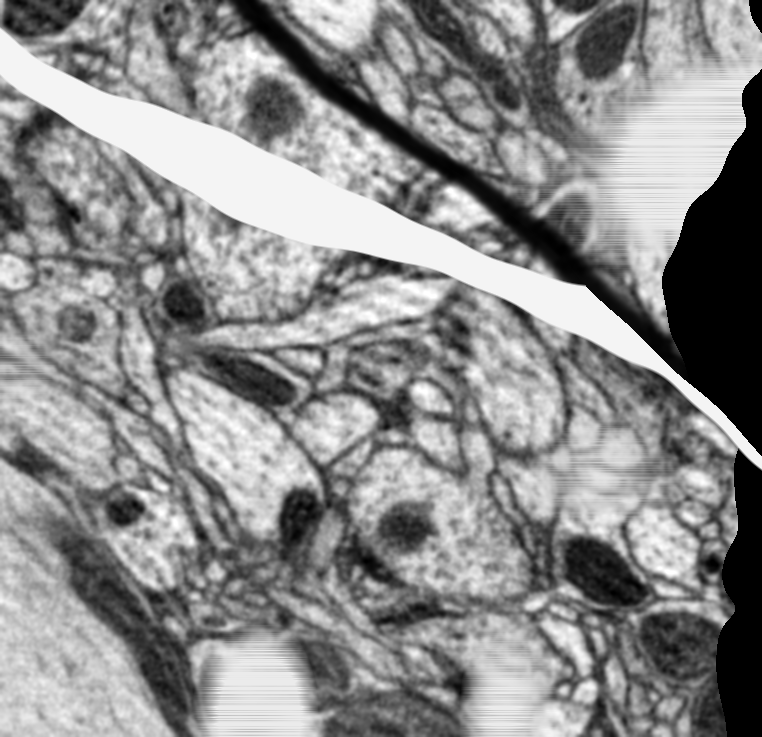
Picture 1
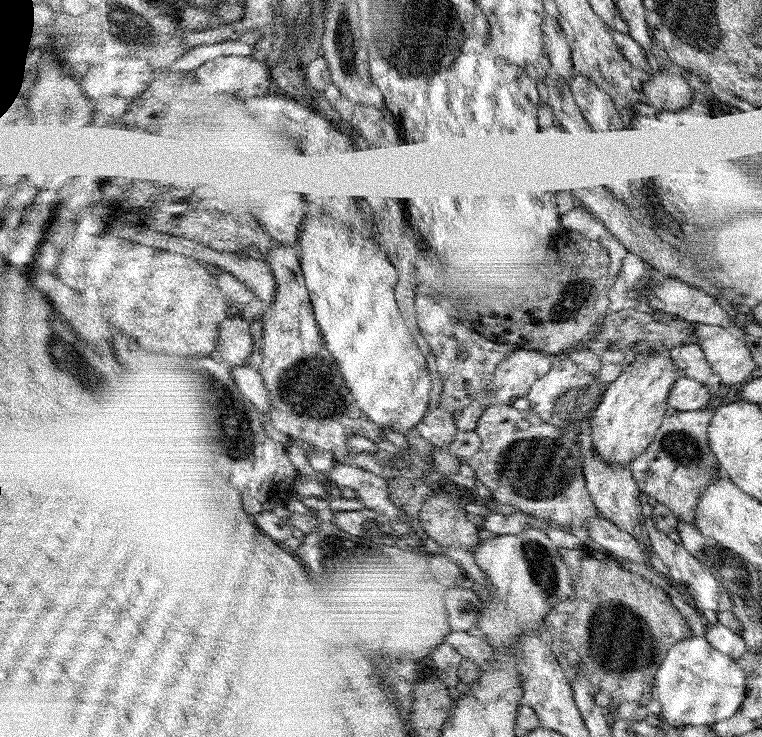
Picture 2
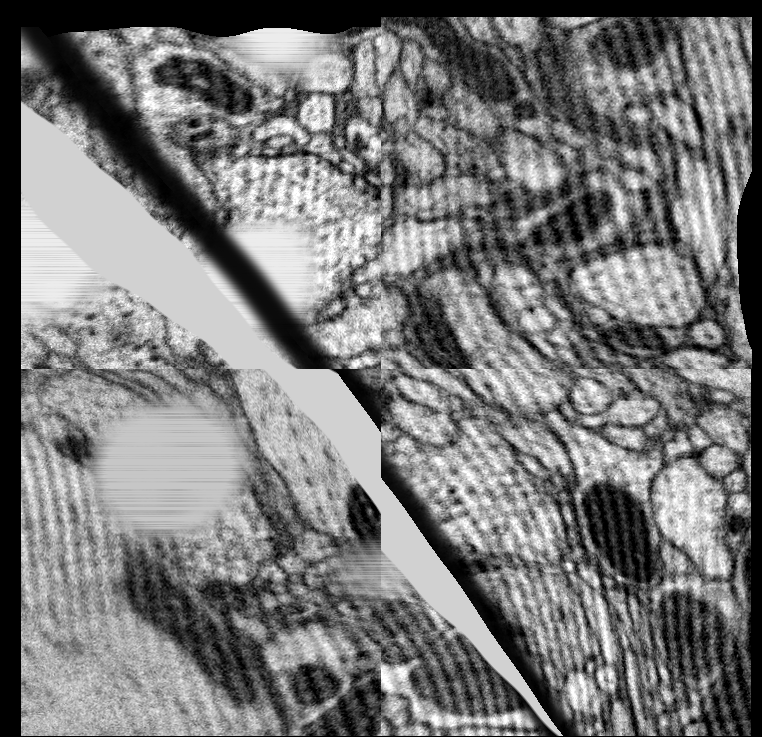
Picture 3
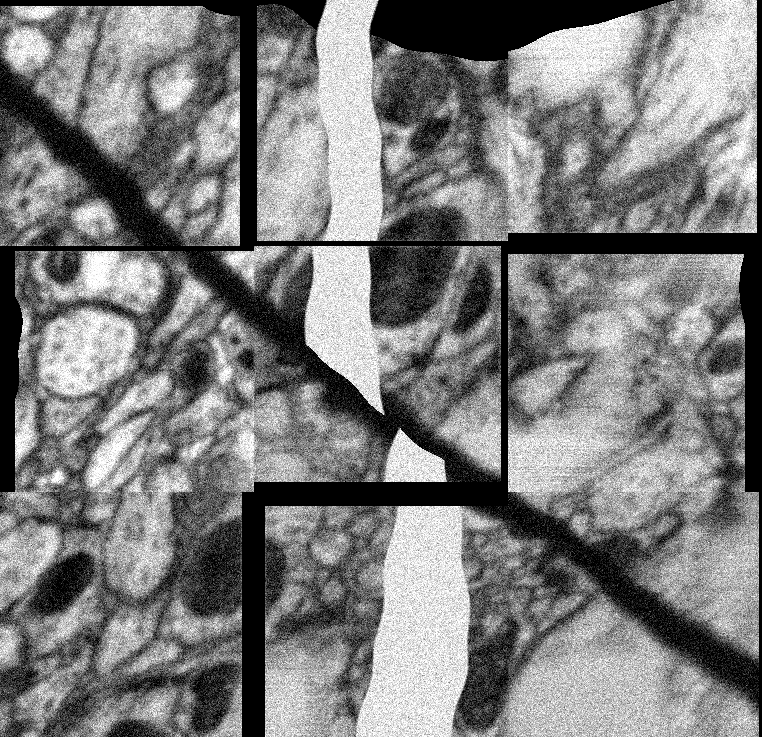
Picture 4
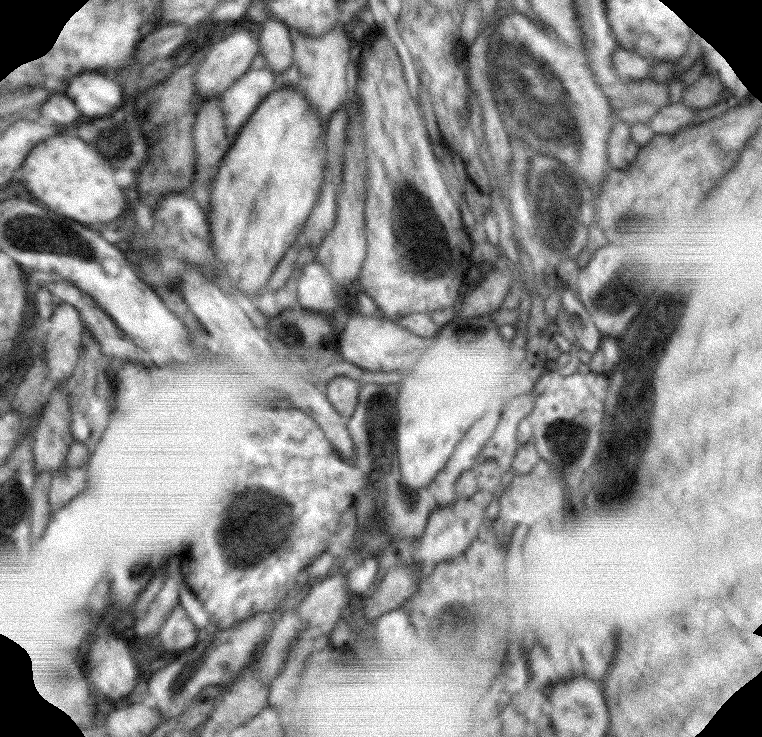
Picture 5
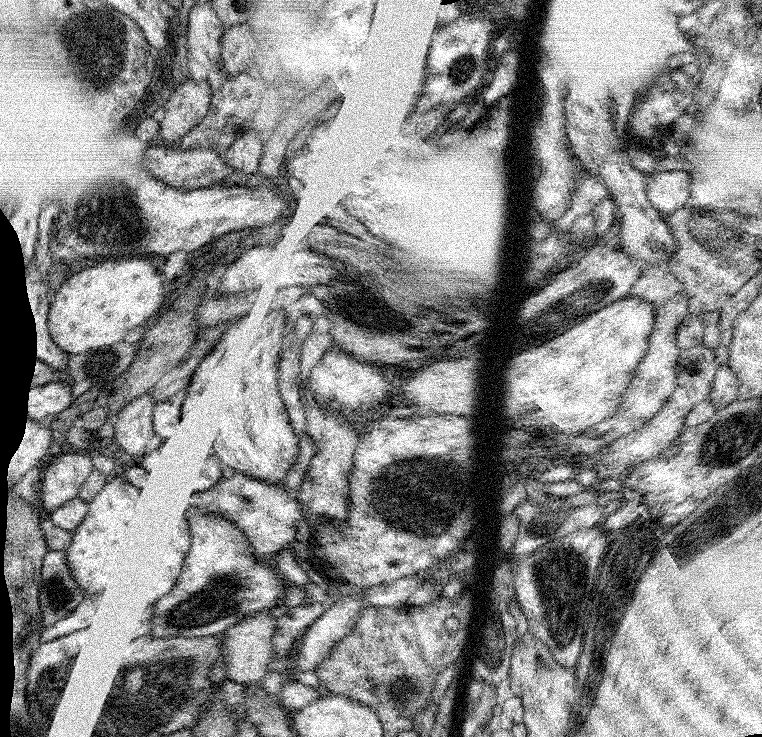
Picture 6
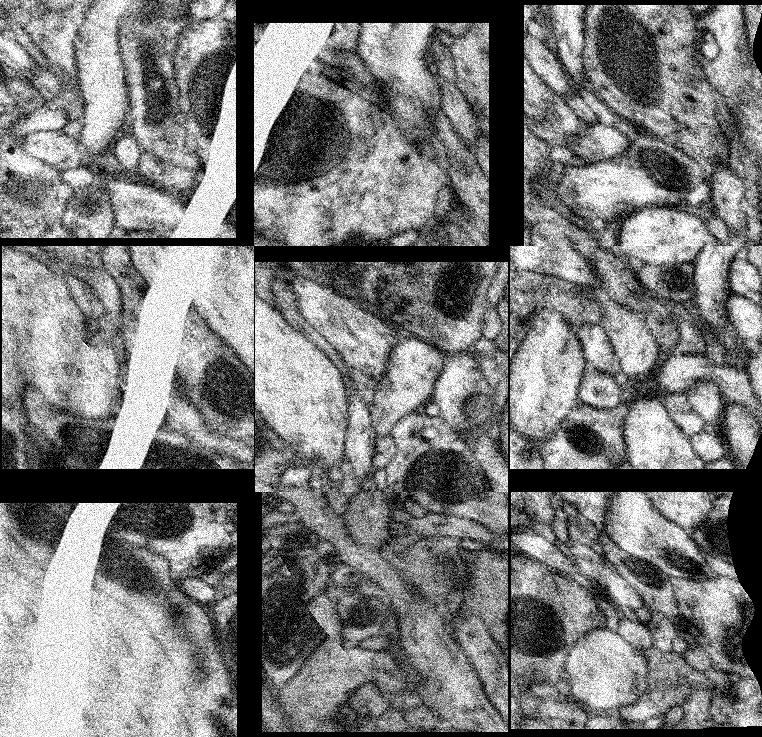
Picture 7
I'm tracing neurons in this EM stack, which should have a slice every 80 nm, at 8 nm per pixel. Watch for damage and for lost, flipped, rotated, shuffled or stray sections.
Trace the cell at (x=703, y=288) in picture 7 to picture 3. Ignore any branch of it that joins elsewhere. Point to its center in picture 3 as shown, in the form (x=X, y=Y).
(x=700, y=210)

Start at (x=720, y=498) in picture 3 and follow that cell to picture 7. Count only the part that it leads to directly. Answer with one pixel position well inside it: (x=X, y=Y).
(x=664, y=457)

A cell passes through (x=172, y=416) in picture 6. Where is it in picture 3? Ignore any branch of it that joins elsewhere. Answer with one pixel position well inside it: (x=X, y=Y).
(x=593, y=396)

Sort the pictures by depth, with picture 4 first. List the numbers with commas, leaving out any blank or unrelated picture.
4, 2, 7, 6, 5, 1, 3

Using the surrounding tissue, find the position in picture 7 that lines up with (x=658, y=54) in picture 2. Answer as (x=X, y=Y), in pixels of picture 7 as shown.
(x=600, y=108)

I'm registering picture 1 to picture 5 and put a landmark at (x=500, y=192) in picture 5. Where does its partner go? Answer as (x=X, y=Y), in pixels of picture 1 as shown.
(x=365, y=638)

